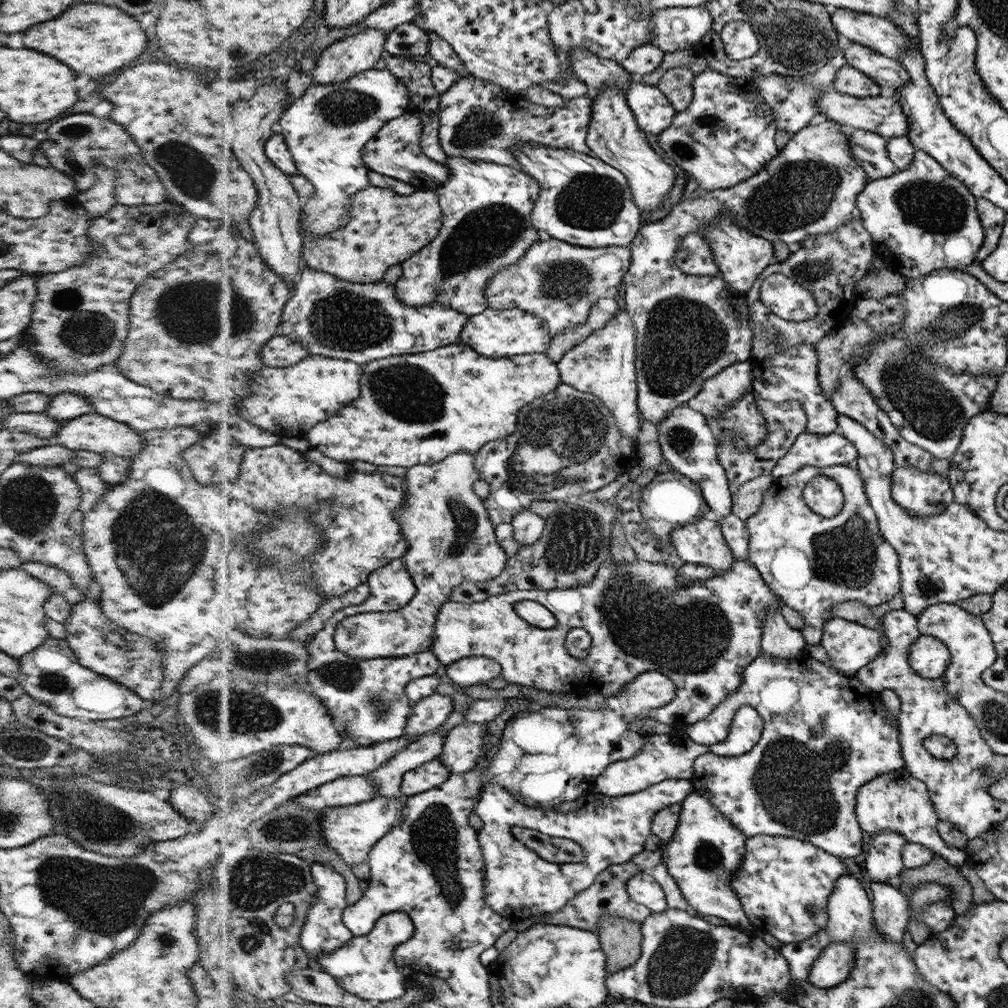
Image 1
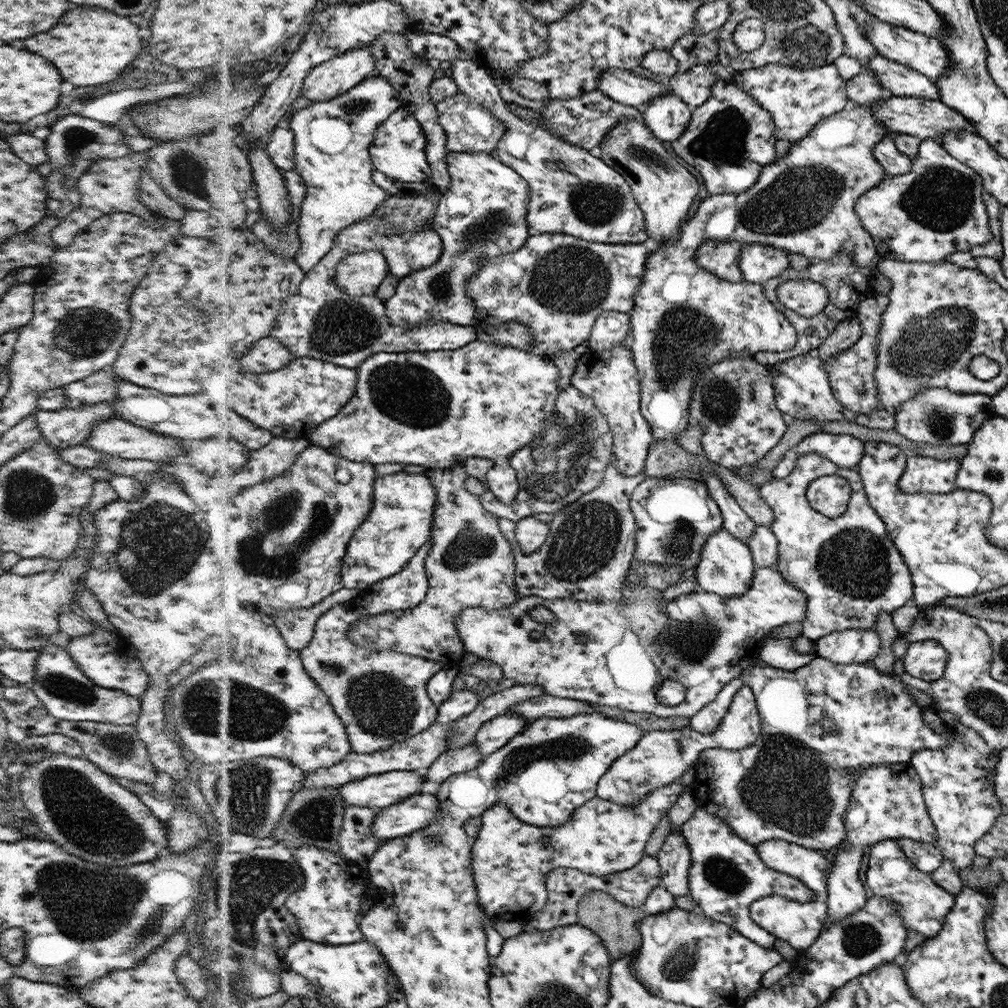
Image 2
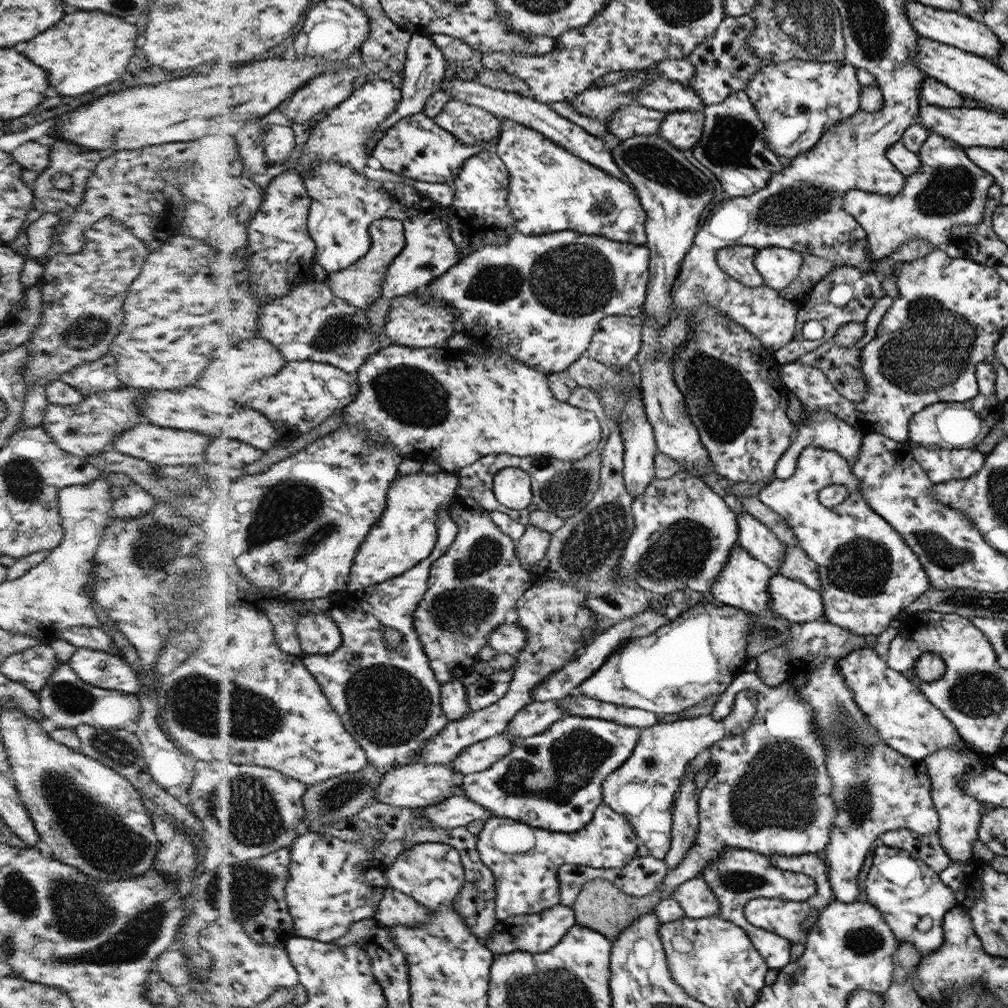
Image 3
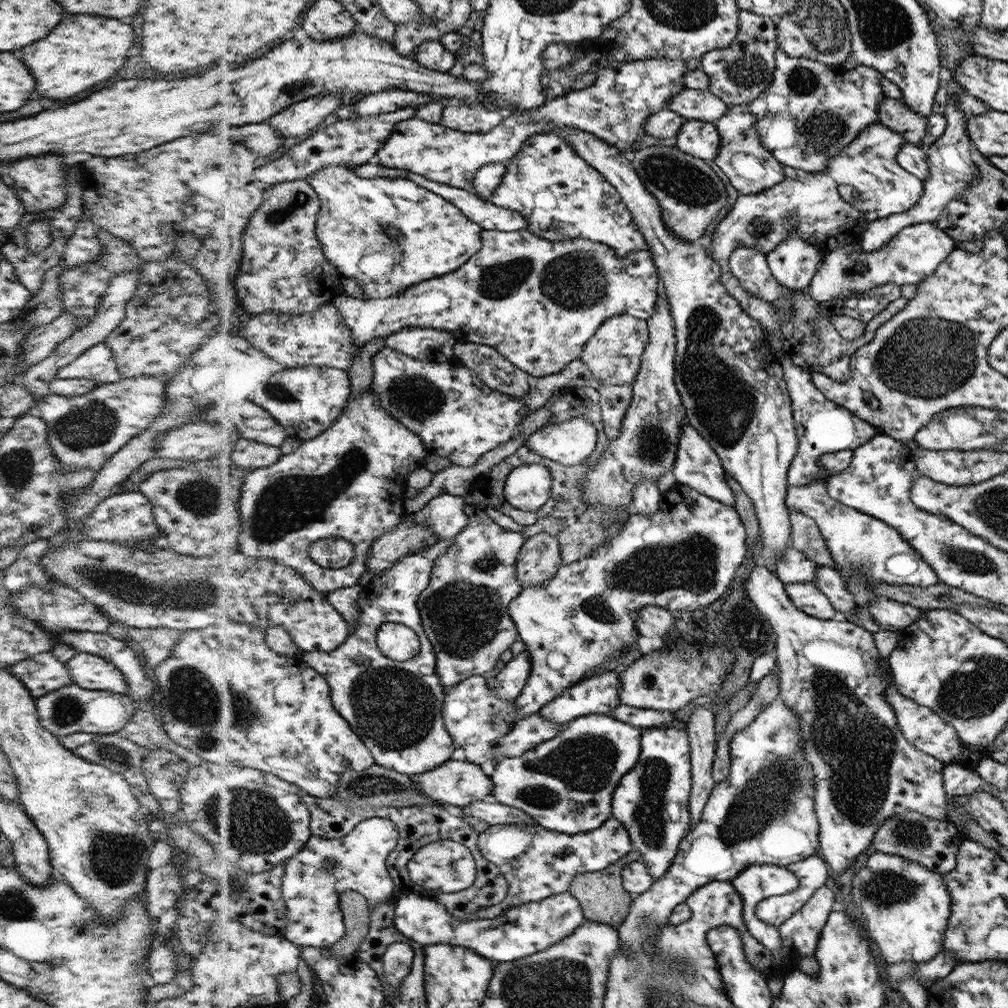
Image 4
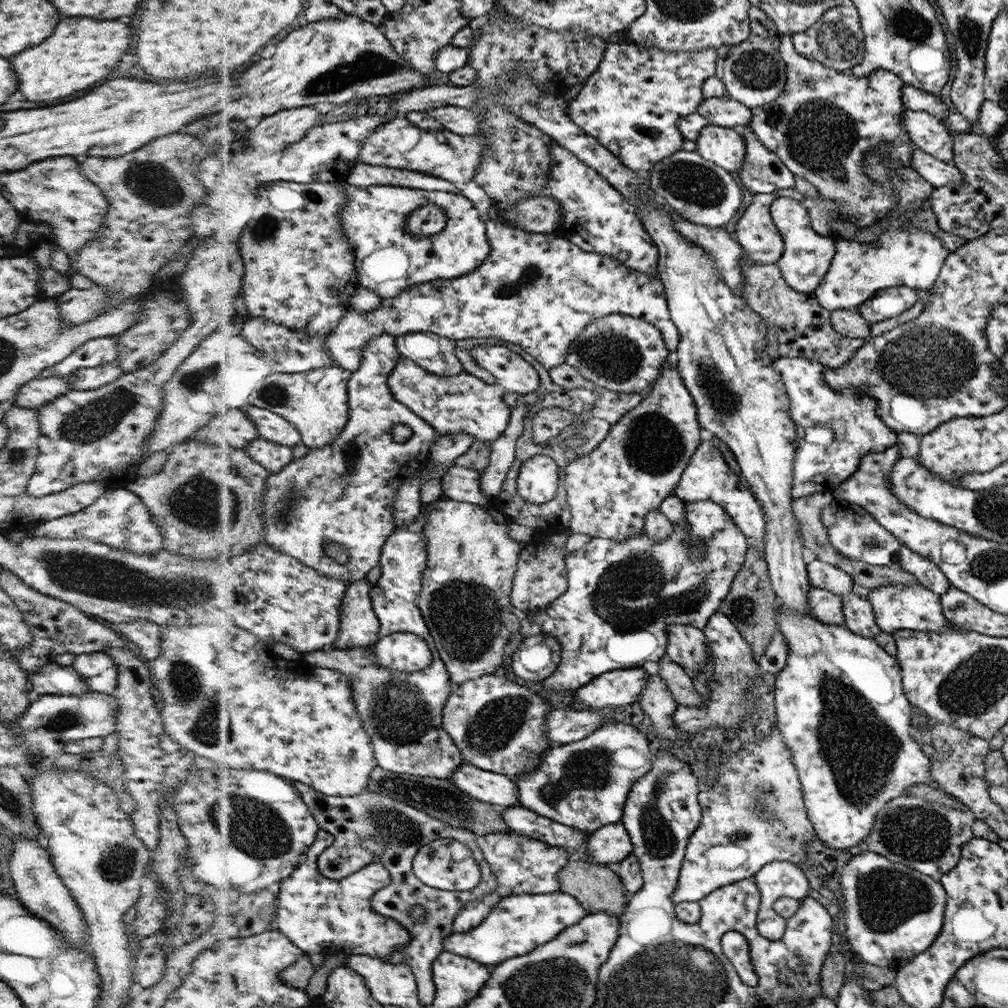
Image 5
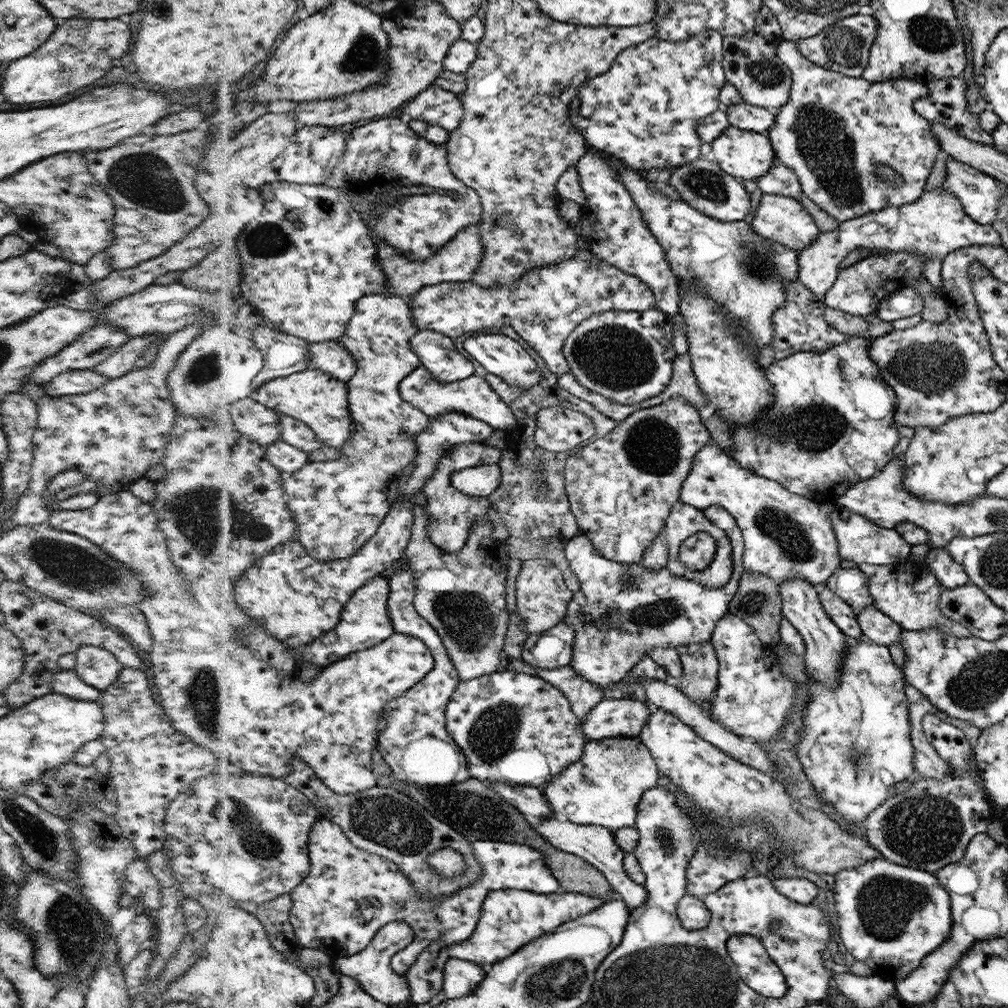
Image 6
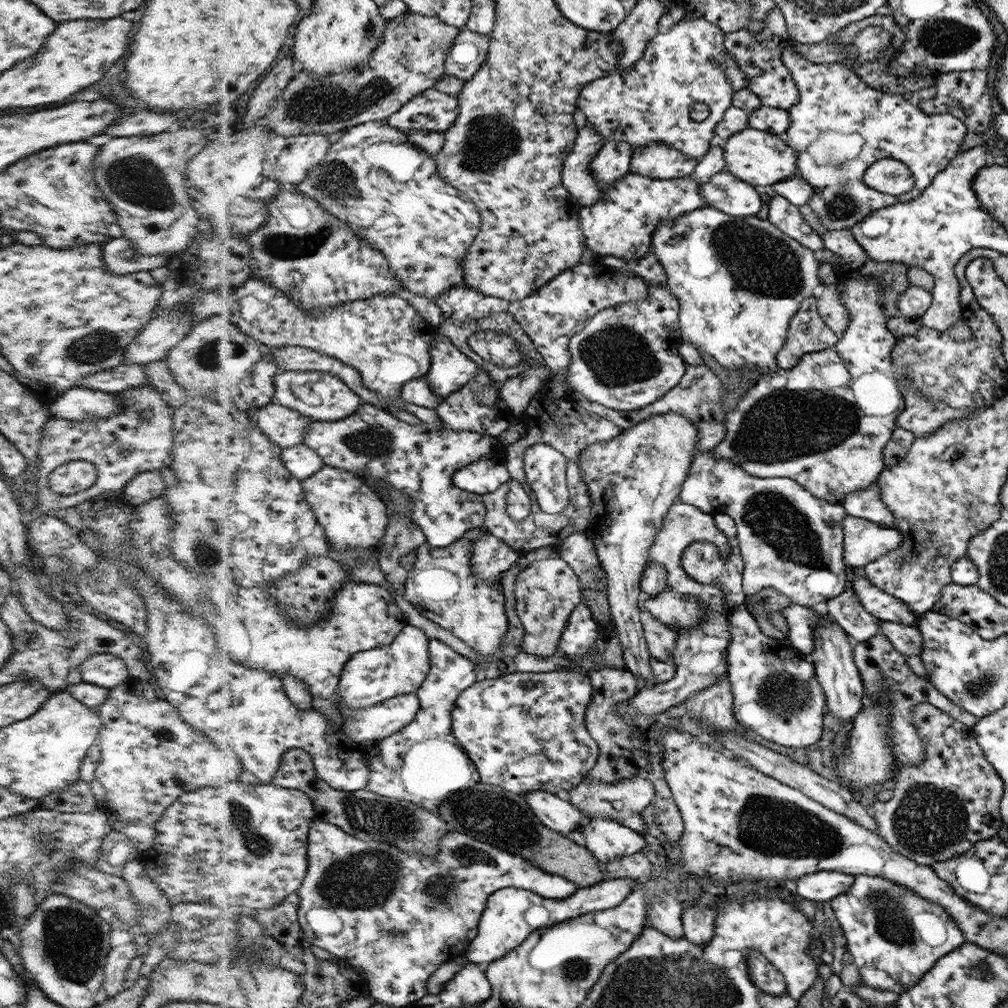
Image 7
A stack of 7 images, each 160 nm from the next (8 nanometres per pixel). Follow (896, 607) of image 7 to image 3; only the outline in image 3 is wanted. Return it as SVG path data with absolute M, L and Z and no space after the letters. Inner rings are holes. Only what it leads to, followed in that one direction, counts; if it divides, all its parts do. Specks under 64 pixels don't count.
M736 514L736 520L739 524L739 544L753 557L767 564L774 575L779 574L779 568L784 563L785 544L750 514Z

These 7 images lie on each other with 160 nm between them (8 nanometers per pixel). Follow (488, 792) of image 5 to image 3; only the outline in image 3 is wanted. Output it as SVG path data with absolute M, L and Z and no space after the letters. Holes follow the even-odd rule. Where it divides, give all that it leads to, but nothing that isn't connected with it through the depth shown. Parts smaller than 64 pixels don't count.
M414 762L395 769L386 772L386 776L384 776L384 782L377 794L377 800L380 803L402 808L424 808L440 804L443 800L462 794L465 776L456 773L455 767L450 765Z

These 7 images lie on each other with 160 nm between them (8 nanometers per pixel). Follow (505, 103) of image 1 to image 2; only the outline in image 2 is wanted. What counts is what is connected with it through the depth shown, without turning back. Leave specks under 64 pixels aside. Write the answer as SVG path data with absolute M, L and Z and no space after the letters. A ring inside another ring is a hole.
M596 89L587 94L577 96L571 99L549 99L546 106L537 110L543 118L541 126L555 137L567 141L568 144L576 145L584 150L592 150L598 146L603 136L622 119L638 119L642 116L641 108L632 107L631 105L620 104L611 97L606 96L603 92ZM458 93L438 103L440 122L448 135L448 148L454 152L490 152L494 153L497 144L504 135L504 120L500 120L492 111L484 108L478 101L472 100L468 93Z

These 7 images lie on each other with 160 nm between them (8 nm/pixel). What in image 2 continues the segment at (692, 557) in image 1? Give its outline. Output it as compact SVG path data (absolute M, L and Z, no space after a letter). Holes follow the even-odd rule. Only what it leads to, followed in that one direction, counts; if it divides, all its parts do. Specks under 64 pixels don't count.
M720 529L713 532L703 544L703 550L695 576L697 583L706 592L718 593L720 596L735 597L743 595L751 585L751 580L755 571L751 549L741 541L739 537L729 533L727 529Z

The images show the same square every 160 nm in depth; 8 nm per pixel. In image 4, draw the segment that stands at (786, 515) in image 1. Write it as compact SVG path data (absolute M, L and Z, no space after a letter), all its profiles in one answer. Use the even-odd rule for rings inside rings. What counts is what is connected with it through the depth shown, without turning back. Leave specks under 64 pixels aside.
M840 451L822 456L819 462L820 469L824 469L824 476L804 486L789 484L785 504L790 512L800 511L819 526L821 537L837 566L836 571L842 577L847 591L855 598L857 604L855 623L875 633L882 628L871 615L869 604L879 598L873 591L873 586L877 582L908 584L924 588L938 584L939 578L932 567L922 560L915 547L895 528L879 518L868 516L867 513L859 512L858 509L834 500L827 493L828 479L832 479L832 475L848 468L853 458L853 451Z

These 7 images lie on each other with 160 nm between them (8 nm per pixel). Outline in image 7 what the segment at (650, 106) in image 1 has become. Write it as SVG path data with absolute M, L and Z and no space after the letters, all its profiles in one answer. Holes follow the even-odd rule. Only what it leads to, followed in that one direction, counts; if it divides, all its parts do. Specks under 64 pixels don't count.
M745 128L729 136L724 144L726 170L740 180L756 186L770 186L797 174L797 152L786 143L786 139L776 133L762 132L760 129Z

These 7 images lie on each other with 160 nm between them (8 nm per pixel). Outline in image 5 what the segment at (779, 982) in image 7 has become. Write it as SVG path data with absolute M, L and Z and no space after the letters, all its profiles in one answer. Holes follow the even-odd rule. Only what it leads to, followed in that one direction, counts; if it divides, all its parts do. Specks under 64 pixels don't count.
M728 931L722 935L722 949L731 960L732 966L736 969L740 980L750 987L758 987L759 975L755 972L752 960L754 956L750 954L751 948L747 937L741 932Z

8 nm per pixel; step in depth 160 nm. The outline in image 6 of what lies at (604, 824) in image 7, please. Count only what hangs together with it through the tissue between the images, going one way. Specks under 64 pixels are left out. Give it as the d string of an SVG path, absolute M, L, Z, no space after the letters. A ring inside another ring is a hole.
M557 816L545 818L539 823L532 824L532 827L542 838L546 838L552 847L576 855L588 861L588 864L595 865L612 884L617 896L632 906L633 909L645 903L648 892L646 892L644 885L636 884L630 880L623 869L623 858L626 853L616 845L615 830L604 828L599 824L578 824Z

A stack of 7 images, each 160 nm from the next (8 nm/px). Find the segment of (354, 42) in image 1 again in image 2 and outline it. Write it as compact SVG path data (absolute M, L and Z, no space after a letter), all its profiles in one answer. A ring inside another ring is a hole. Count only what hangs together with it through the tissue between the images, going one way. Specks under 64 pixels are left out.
M372 45L349 50L315 68L306 79L303 96L314 103L335 99L363 83L378 64Z

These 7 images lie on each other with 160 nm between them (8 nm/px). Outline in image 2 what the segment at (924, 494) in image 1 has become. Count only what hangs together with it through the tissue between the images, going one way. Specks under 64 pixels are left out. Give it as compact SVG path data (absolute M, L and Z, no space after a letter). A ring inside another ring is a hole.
M920 454L910 455L902 479L899 480L899 488L906 494L952 492L958 479L959 466L959 461L955 459L942 461Z

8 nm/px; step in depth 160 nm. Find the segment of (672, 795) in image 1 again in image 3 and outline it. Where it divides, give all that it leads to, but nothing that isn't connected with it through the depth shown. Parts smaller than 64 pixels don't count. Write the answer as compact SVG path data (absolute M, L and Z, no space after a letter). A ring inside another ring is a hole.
M604 802L595 810L594 819L576 832L552 832L519 820L492 817L485 822L478 836L478 854L495 878L495 916L499 922L510 916L538 914L559 904L560 867L622 868L635 859L640 845L631 821Z

